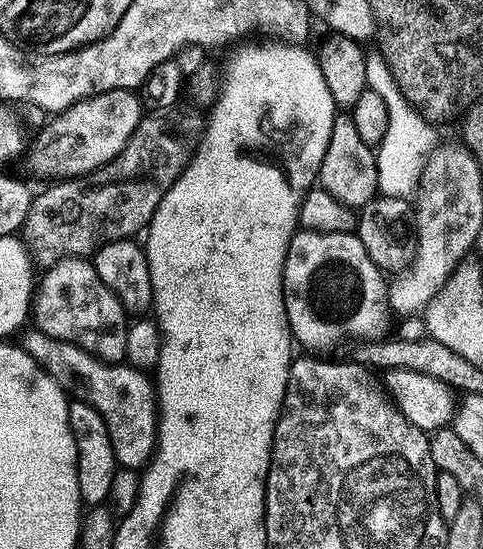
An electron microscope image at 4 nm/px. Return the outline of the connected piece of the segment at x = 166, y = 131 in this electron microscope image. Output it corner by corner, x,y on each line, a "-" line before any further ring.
187,107
141,115
130,142
110,163
83,178
61,179
61,184
33,199
22,236
37,265
51,266
70,256
88,258
99,244
127,240
147,229
164,192
192,161
204,136
205,113
199,107

